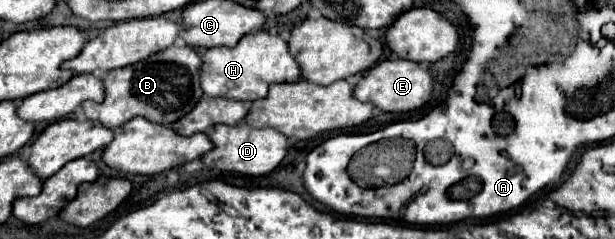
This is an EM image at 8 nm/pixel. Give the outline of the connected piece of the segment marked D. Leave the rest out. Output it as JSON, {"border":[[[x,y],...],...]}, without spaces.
{"border":[[[218,124],[218,126],[212,126],[212,130],[208,130],[208,138],[214,142],[214,150],[206,152],[200,158],[206,168],[262,176],[262,174],[272,172],[286,156],[286,138],[280,132],[276,132],[274,128],[258,130],[248,124],[238,124],[238,126]]]}

